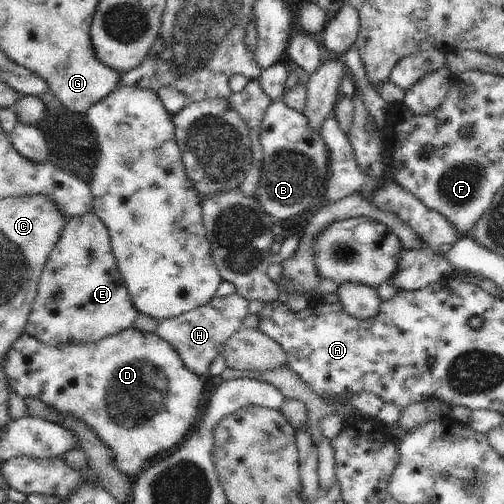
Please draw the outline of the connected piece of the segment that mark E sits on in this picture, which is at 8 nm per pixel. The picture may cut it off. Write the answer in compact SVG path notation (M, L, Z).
M94 211L69 219L40 275L25 333L56 348L94 344L132 327L139 313L118 270L106 224Z

